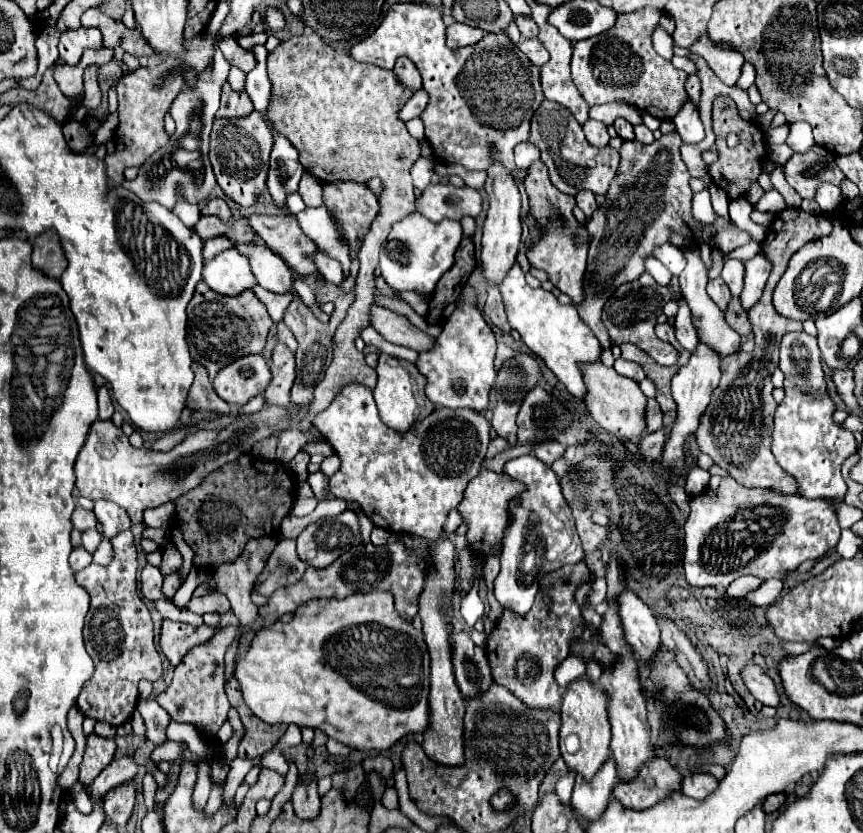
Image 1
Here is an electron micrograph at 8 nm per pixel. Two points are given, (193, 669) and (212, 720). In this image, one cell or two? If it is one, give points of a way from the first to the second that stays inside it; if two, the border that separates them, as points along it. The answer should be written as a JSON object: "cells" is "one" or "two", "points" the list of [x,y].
{"cells":"one","points":[[203,694]]}

